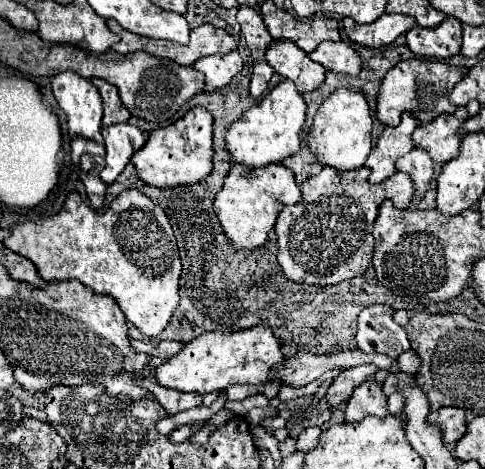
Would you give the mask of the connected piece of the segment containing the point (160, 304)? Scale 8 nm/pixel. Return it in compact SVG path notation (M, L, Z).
M138 188L118 194L104 210L90 208L74 190L58 214L18 224L2 244L32 260L48 282L70 280L72 266L82 264L82 284L98 294L112 296L126 320L150 338L166 328L178 306L182 260L174 228L166 212Z

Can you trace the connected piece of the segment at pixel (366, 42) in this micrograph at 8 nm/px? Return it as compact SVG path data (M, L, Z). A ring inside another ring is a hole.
M384 14L370 24L358 24L352 18L344 18L342 26L352 42L370 48L380 48L380 46L388 46L390 42L396 40L396 36L410 30L414 26L414 18L402 14Z

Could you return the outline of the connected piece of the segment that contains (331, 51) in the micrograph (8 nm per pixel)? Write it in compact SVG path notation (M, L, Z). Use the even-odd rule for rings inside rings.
M340 40L340 42L322 42L308 56L314 62L324 64L328 70L338 72L338 74L354 74L356 76L362 70L362 58L344 40Z

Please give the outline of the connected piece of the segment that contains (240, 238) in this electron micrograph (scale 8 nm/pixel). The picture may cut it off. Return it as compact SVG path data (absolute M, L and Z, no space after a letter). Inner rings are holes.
M278 162L278 164L254 168L250 172L246 172L242 164L234 164L228 176L224 178L222 190L216 194L214 210L230 242L236 248L252 250L266 242L268 232L274 228L280 210L286 204L298 204L298 200L300 200L300 188L296 184L294 172L284 164Z

